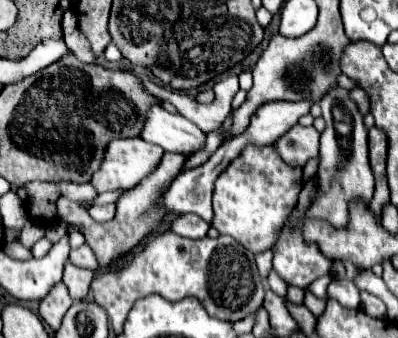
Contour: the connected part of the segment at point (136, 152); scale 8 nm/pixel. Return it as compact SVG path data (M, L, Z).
M140 137L114 139L104 149L104 159L100 161L100 169L96 171L96 175L92 175L90 185L96 189L96 193L104 193L104 191L128 191L128 189L136 187L156 167L156 163L160 163L162 153L164 151L162 151L160 145L148 143L148 141L140 139Z

